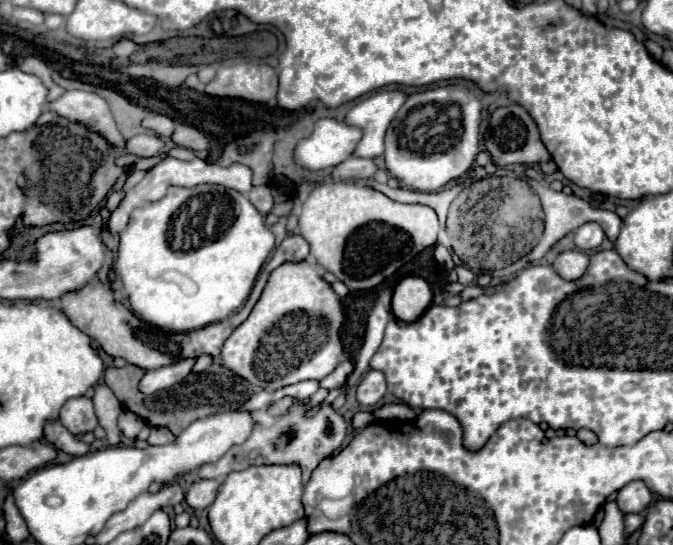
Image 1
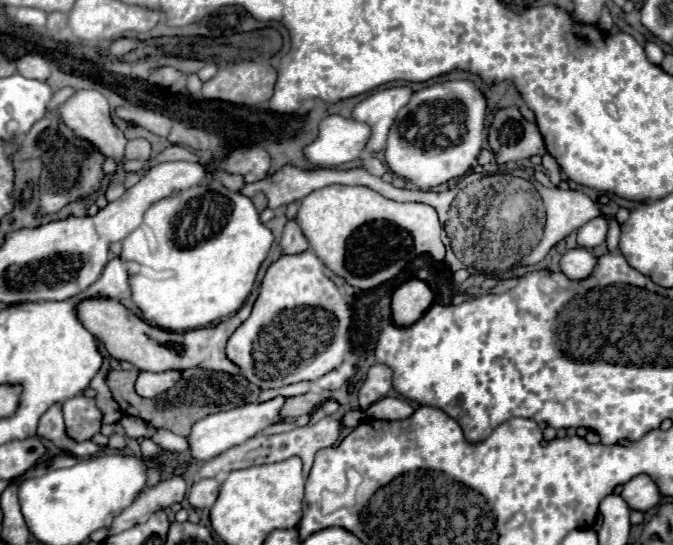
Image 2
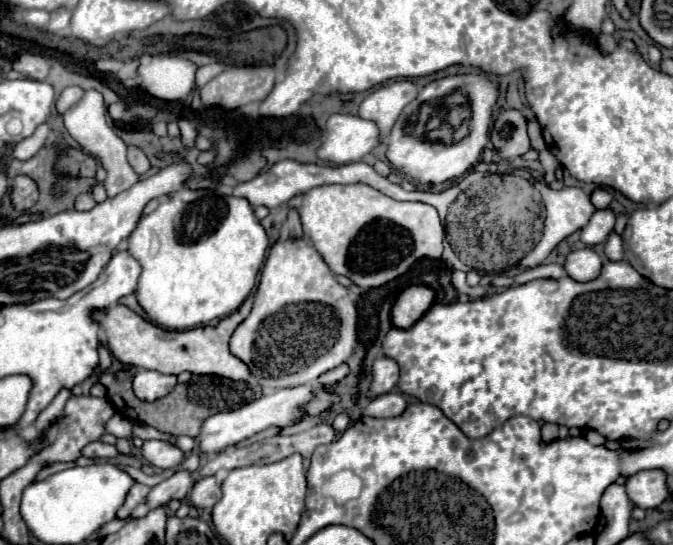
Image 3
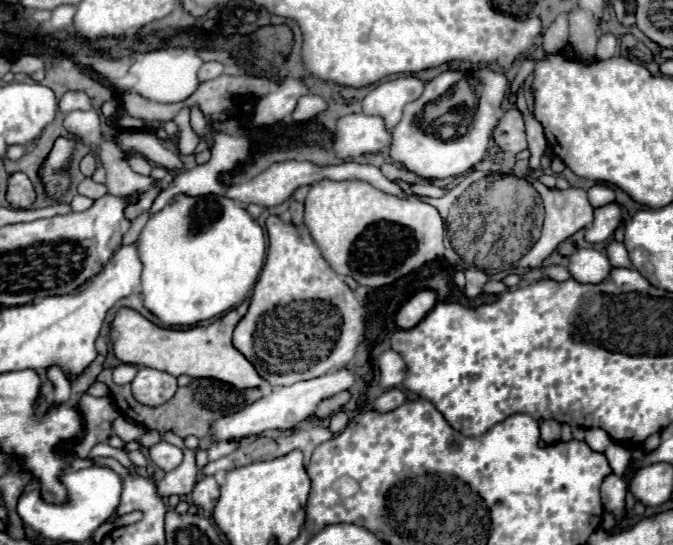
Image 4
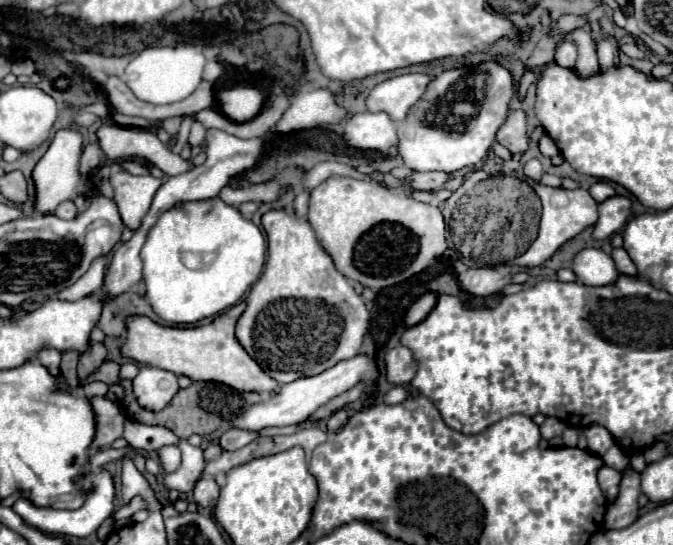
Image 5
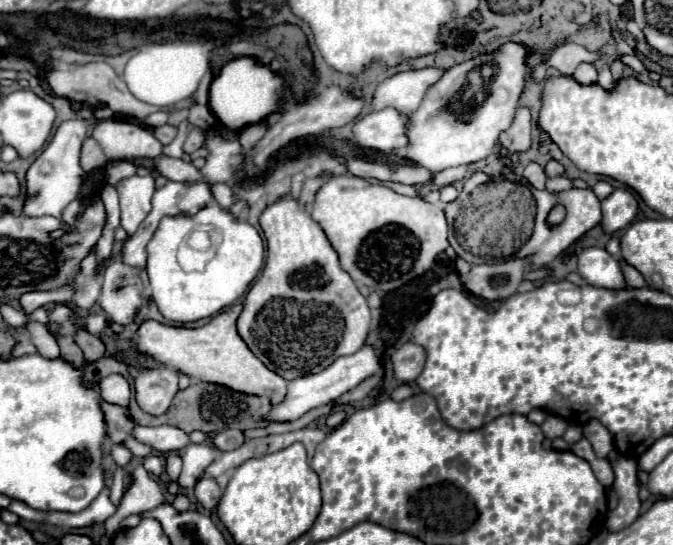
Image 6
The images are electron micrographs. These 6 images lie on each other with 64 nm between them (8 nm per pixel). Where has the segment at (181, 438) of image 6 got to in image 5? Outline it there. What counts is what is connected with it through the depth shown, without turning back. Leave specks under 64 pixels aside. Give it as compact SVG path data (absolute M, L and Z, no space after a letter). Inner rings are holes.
M128 420L128 424L124 424L124 436L122 436L128 444L132 444L136 450L144 450L144 452L154 452L162 446L168 444L178 444L178 436L162 426L146 426L134 420Z

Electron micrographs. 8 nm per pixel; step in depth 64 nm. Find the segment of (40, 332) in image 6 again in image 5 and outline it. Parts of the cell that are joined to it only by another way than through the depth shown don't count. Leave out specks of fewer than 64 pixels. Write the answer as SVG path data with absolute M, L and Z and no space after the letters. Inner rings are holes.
M42 350L38 354L38 362L44 364L44 368L48 368L48 372L52 372L52 376L60 376L60 354L58 354L58 350Z

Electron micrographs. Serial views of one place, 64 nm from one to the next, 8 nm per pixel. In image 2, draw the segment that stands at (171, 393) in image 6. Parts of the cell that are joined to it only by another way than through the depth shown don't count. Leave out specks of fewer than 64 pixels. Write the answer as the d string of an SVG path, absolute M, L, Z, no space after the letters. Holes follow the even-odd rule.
M182 370L168 372L140 372L136 380L136 392L144 398L154 398L160 392L166 392L182 378Z

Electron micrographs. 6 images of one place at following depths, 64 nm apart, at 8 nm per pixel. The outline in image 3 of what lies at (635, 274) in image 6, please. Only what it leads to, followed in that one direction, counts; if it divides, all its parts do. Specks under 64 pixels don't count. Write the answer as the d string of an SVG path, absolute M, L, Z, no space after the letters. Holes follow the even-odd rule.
M612 232L608 236L608 242L606 242L606 256L610 260L622 260L624 258L624 250L622 250L622 240L616 232Z

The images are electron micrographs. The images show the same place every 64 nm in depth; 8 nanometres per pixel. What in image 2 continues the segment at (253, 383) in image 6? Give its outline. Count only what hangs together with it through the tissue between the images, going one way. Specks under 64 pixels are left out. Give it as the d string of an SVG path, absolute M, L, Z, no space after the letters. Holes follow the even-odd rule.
M256 292L248 296L244 306L230 318L218 322L216 326L206 326L200 330L188 330L188 332L168 332L162 328L154 328L134 316L126 306L122 306L114 298L84 298L76 304L76 316L82 322L82 326L104 344L108 354L116 360L126 360L134 364L140 370L150 370L150 372L164 372L164 370L188 370L188 368L210 368L216 372L228 372L228 374L238 374L238 368L226 358L224 346L232 332L250 316L250 310L256 300Z

